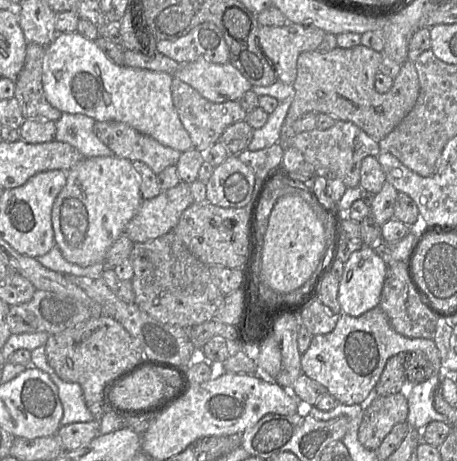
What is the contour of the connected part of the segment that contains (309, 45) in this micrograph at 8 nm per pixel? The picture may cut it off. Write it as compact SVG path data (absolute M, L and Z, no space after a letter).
M293 23L261 26L258 29L258 48L274 67L277 80L293 85L298 57L304 52L316 50L325 34L317 27Z

